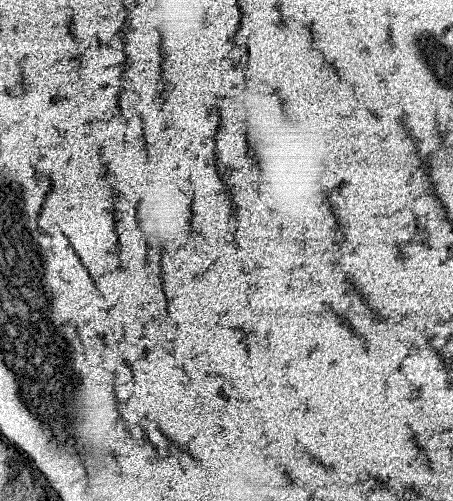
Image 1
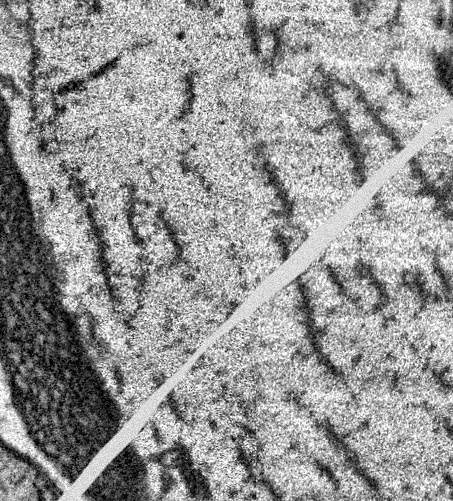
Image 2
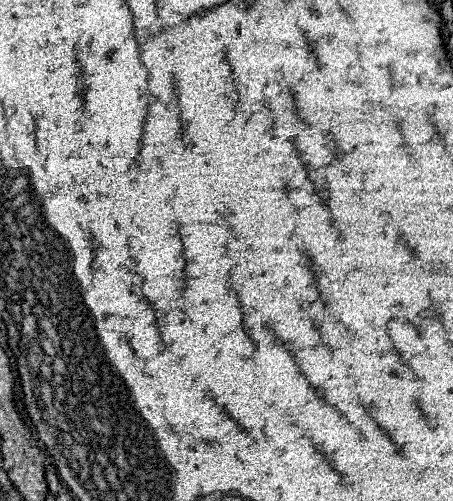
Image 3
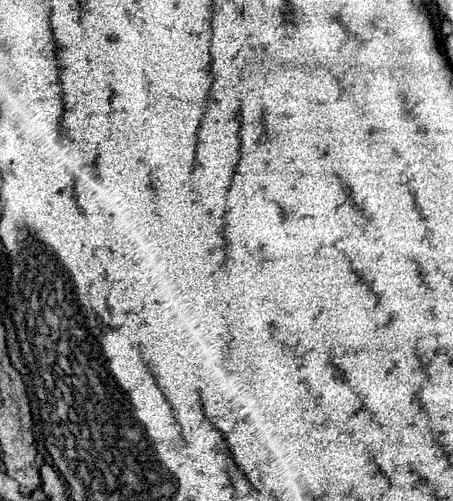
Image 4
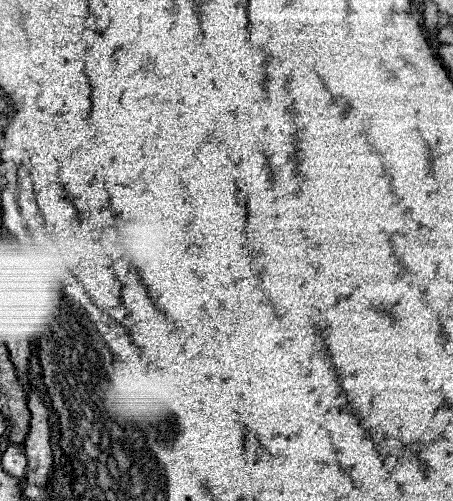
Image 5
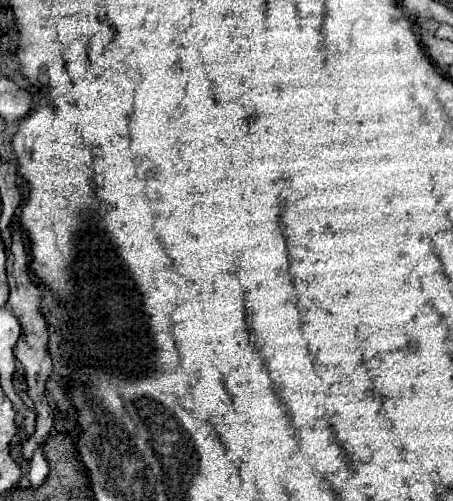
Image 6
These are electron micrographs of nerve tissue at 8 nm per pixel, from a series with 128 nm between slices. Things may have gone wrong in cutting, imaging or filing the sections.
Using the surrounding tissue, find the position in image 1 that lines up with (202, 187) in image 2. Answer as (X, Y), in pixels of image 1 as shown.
(209, 194)

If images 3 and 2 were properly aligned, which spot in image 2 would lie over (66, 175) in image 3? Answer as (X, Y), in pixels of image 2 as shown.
(51, 172)

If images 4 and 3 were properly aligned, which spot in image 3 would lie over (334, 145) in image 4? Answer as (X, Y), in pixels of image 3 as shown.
(349, 154)

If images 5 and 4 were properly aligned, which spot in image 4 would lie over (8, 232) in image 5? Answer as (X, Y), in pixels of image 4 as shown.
(14, 243)

